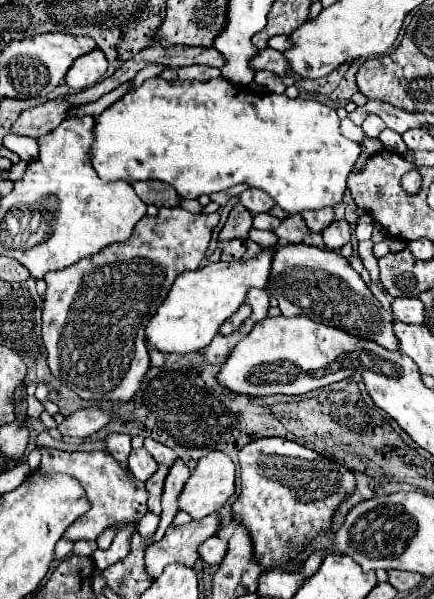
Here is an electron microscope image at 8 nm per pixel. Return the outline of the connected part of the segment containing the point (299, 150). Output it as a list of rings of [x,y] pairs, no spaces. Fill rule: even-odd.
[[[156,77],[156,79],[146,79],[134,93],[126,93],[122,99],[118,99],[114,105],[110,105],[102,115],[94,117],[96,119],[96,125],[94,125],[94,145],[90,149],[90,157],[92,157],[92,165],[96,169],[96,173],[104,179],[104,181],[116,181],[116,179],[124,179],[128,183],[134,183],[134,181],[144,181],[144,179],[158,179],[158,181],[164,181],[164,183],[170,183],[180,197],[186,197],[186,199],[198,199],[202,193],[210,195],[210,193],[216,193],[216,191],[226,191],[238,183],[246,183],[248,187],[258,187],[258,189],[264,189],[274,201],[276,205],[280,205],[286,213],[290,215],[296,215],[296,213],[302,213],[302,211],[314,211],[314,209],[322,209],[322,207],[334,207],[336,203],[340,203],[344,199],[344,193],[346,193],[346,179],[348,179],[348,173],[352,171],[358,155],[360,155],[360,147],[358,143],[342,137],[338,125],[340,125],[340,119],[336,115],[334,109],[318,103],[318,101],[312,101],[312,99],[302,99],[302,97],[296,97],[296,99],[290,99],[286,95],[276,95],[276,93],[270,93],[270,91],[264,91],[264,93],[256,93],[256,91],[250,91],[248,87],[240,87],[240,85],[232,85],[230,81],[226,79],[210,79],[206,83],[190,83],[190,81],[164,81],[162,77]]]

